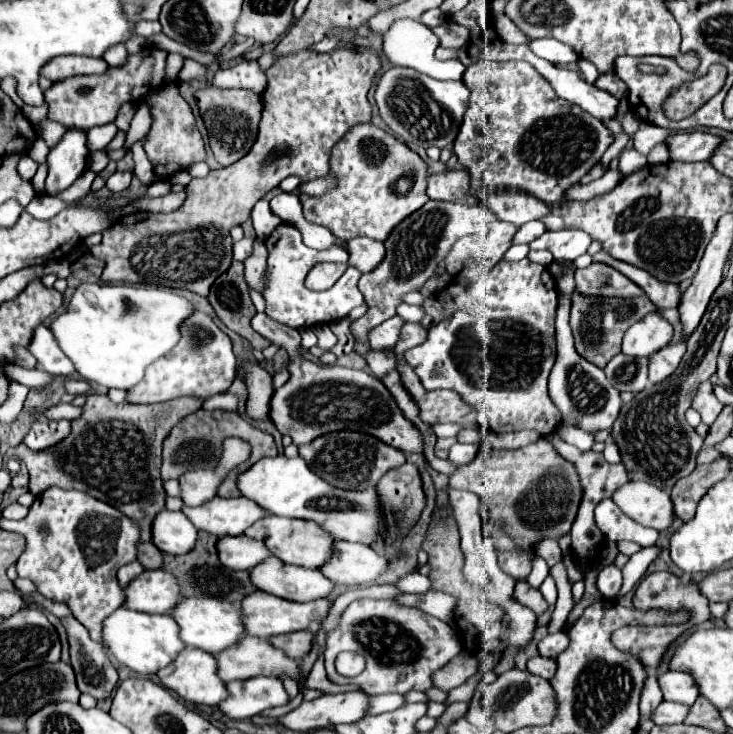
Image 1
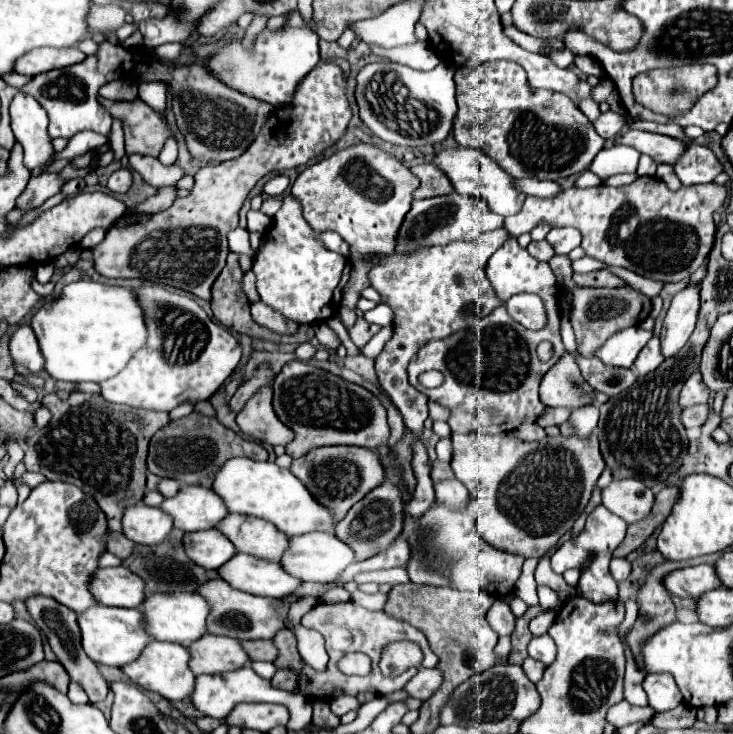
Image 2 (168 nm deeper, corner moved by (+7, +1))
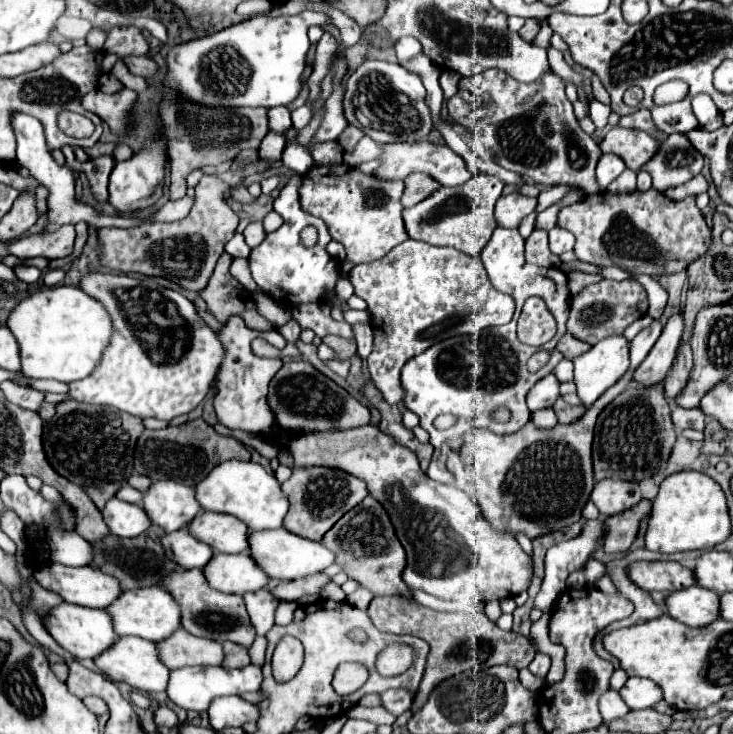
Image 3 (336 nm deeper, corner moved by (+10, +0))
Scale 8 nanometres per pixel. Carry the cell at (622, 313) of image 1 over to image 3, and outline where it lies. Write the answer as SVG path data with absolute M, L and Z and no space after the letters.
M603 279L595 285L585 287L573 297L571 313L567 319L567 333L571 333L579 341L595 345L605 337L621 335L627 325L631 325L635 319L643 317L645 313L647 313L647 293L637 281Z

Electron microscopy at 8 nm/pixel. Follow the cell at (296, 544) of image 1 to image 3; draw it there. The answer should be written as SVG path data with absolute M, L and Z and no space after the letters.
M201 511L189 521L189 533L221 553L247 553L247 527L227 513Z

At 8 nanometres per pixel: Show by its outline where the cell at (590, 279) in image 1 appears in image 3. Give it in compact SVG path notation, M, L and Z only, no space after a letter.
M573 271L573 273L569 273L567 277L569 277L569 289L571 289L573 295L575 295L577 291L585 289L587 285L593 285L593 283L597 283L597 281L603 279L599 273L589 275L589 273L581 273L581 271Z

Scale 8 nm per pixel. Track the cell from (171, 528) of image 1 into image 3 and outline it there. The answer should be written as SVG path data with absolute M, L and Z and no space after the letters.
M111 497L107 501L101 515L103 515L103 521L107 523L109 531L117 537L137 537L151 525L143 507L125 503L117 497Z

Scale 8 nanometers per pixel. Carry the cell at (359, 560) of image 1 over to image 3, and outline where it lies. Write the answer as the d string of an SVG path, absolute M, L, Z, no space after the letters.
M283 527L249 533L247 539L249 539L249 551L251 551L253 561L269 577L275 577L275 579L281 579L281 581L291 581L291 579L299 579L299 577L305 577L305 575L321 573L323 569L327 569L333 563L333 553L329 549L325 549L325 545L321 545L317 541L303 539L299 535L293 535Z

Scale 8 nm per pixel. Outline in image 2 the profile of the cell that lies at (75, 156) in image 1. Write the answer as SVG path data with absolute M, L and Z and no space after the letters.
M46 172L36 178L30 178L26 190L20 194L18 208L38 208L42 206L50 196L58 194L64 186L64 180L60 178L60 172Z

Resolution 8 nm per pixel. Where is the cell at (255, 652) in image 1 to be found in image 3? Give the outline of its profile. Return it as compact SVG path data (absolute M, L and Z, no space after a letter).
M177 629L169 639L157 643L161 663L169 669L181 669L187 665L221 665L223 647L217 641L189 635L185 629Z

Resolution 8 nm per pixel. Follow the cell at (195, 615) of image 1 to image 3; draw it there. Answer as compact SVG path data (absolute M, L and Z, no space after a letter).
M145 587L145 589L133 589L133 591L123 591L111 605L105 607L105 611L111 615L113 621L113 631L123 637L123 635L135 635L143 637L149 641L161 641L173 635L175 629L179 629L179 619L181 619L181 609L177 607L177 601L161 587Z

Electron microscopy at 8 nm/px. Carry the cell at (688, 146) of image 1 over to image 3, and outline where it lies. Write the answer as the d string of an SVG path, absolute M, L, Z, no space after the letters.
M613 127L601 141L603 153L613 153L623 159L623 163L637 171L653 151L657 151L657 139L653 139L649 133L641 129L625 129L625 127Z

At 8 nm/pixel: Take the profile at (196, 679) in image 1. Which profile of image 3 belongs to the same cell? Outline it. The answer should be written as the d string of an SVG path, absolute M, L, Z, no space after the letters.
M119 637L109 649L105 649L93 663L101 669L103 675L107 675L113 681L125 681L133 689L139 689L143 693L157 693L165 691L169 681L169 669L157 659L157 647L153 641L141 639L141 637Z

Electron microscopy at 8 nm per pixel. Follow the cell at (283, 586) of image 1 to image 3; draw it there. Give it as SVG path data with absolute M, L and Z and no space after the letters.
M215 553L213 559L203 567L203 575L213 589L235 595L263 589L269 581L257 563L253 563L249 553Z

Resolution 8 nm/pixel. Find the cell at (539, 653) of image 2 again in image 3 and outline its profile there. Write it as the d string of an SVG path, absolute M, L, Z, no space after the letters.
M537 653L537 657L533 659L533 663L529 665L529 671L533 673L533 675L537 675L537 677L547 677L547 671L549 671L549 667L551 667L551 659L549 659L549 655L543 655L543 653Z

